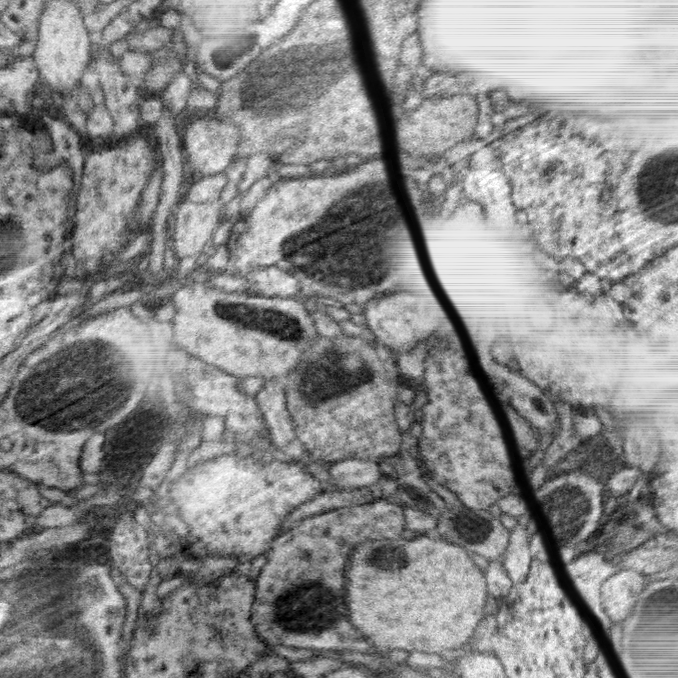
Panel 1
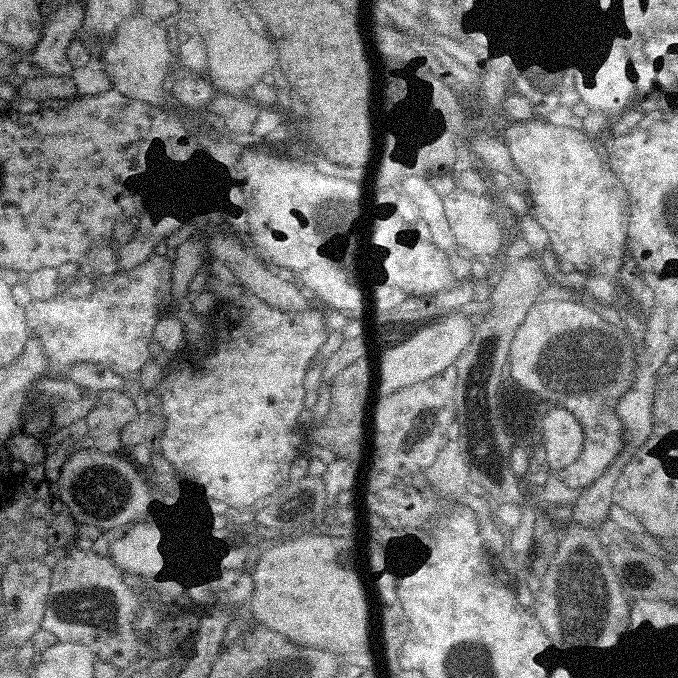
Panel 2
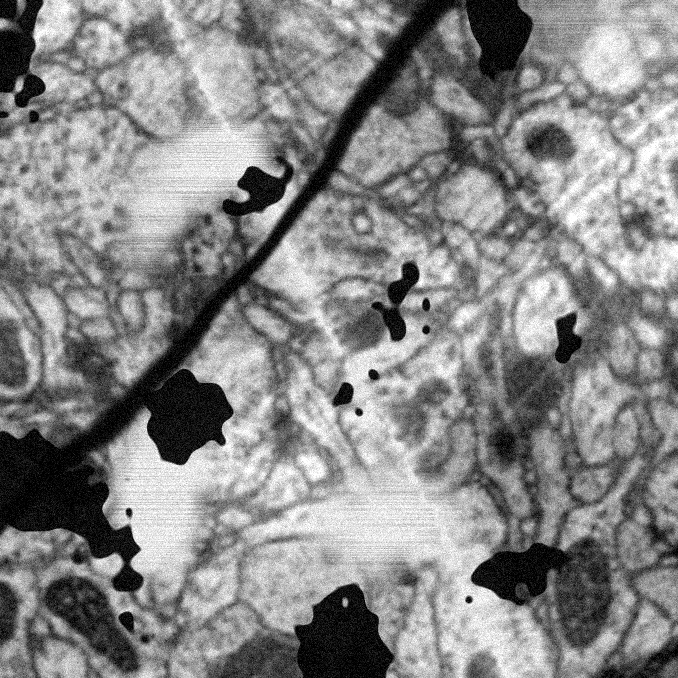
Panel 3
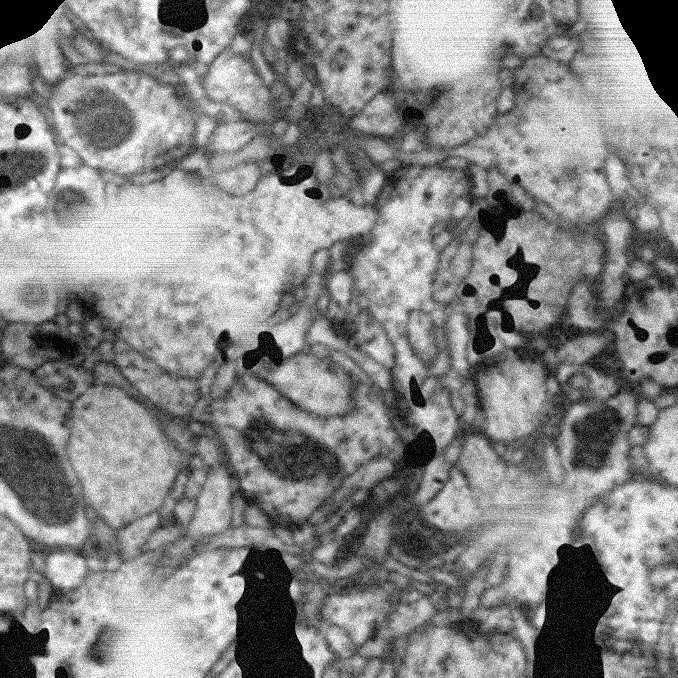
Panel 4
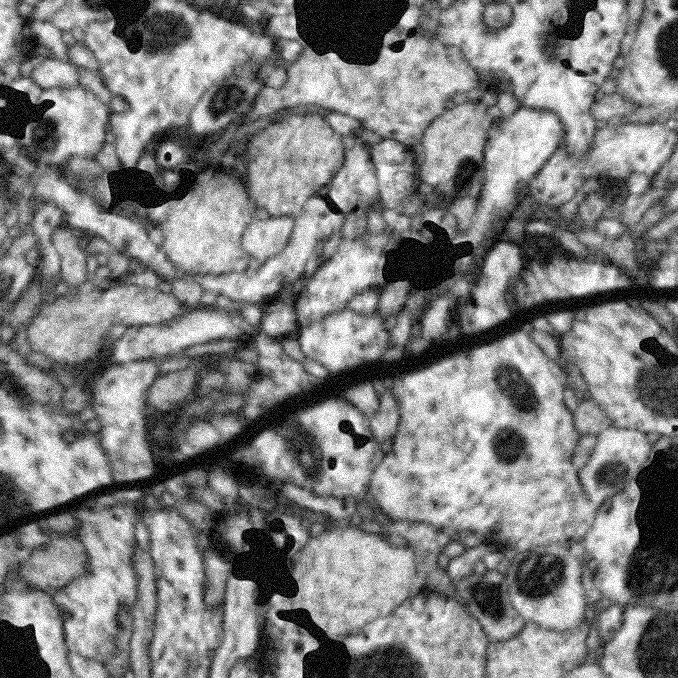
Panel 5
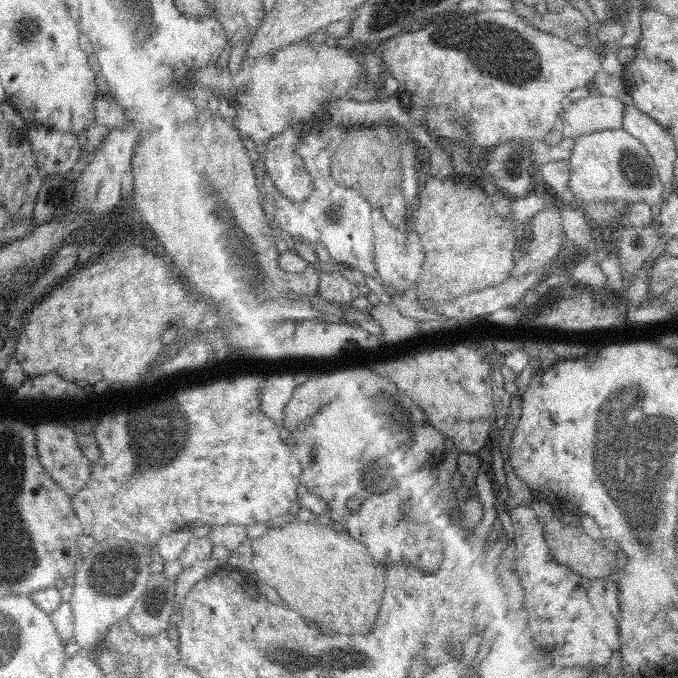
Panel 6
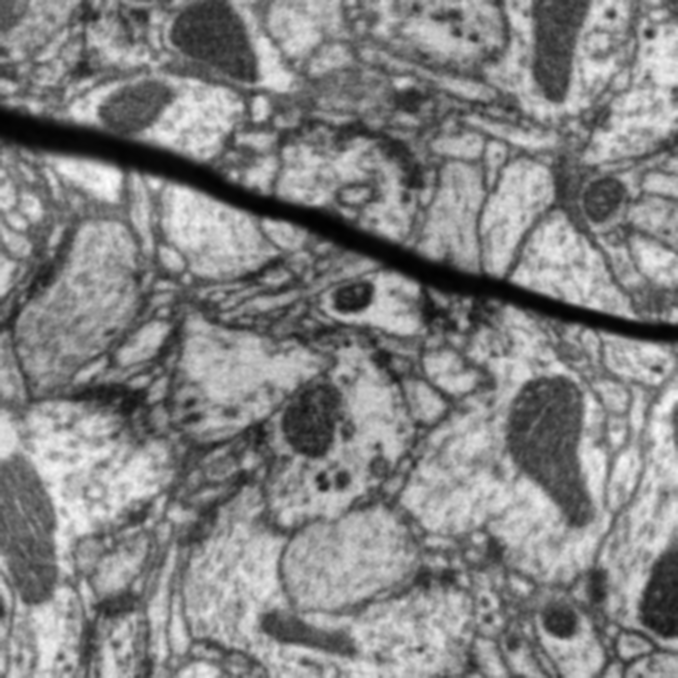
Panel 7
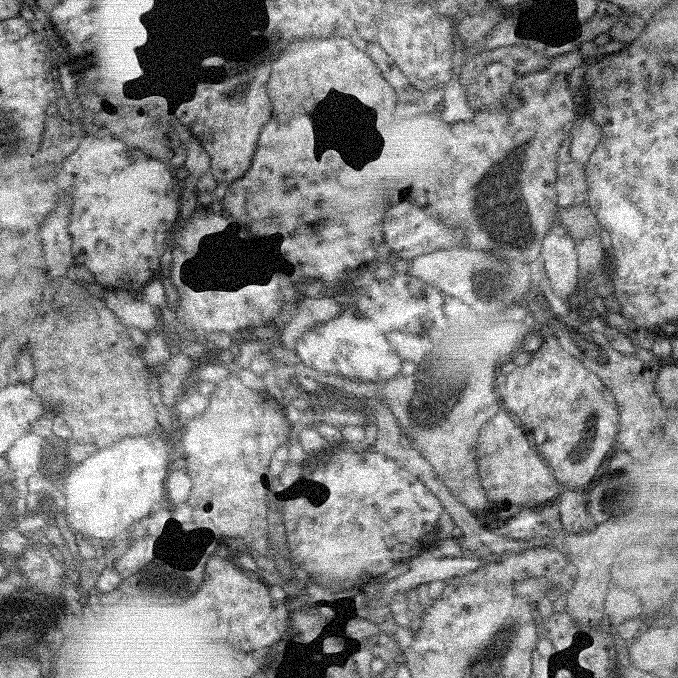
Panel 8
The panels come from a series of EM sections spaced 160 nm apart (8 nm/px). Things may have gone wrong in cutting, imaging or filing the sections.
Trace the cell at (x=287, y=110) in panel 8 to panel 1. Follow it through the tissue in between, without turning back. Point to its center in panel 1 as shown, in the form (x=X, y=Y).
(x=430, y=595)

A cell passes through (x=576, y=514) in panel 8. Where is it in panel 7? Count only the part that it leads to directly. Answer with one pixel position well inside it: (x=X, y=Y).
(x=645, y=120)

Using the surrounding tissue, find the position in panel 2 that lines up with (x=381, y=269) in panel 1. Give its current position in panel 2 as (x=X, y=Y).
(x=334, y=273)

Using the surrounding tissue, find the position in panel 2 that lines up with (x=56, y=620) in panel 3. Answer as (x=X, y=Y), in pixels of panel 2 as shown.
(x=72, y=632)

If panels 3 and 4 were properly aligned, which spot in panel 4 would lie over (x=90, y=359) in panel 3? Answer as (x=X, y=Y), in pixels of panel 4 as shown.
(x=190, y=100)

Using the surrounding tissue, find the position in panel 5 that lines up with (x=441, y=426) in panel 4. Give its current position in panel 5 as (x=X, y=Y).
(x=210, y=316)

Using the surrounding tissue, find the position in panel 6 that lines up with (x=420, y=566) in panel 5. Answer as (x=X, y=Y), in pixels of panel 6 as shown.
(x=243, y=548)

